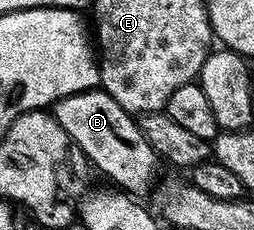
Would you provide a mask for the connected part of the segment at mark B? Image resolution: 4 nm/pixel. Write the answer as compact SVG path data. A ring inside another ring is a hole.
M104 89L83 90L80 94L61 98L55 103L54 113L73 147L79 153L81 150L112 181L109 183L133 196L144 196L140 194L151 188L158 165L154 148L150 148L146 136L140 131L139 121L127 114Z

